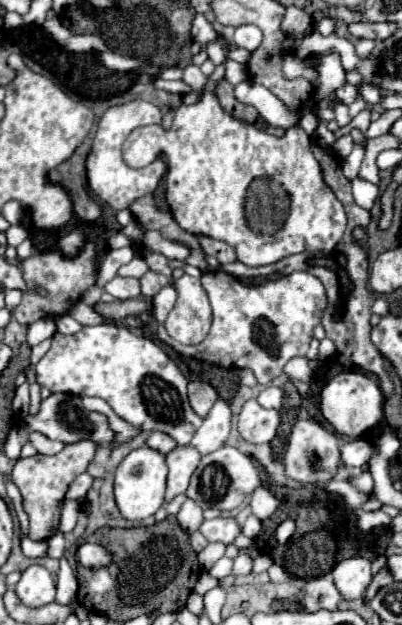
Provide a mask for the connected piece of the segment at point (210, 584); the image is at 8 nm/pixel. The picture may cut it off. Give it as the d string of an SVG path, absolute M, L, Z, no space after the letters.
M202 573L200 575L200 579L196 581L196 585L194 585L194 591L196 593L200 593L200 595L204 595L206 591L210 591L210 589L214 589L214 587L218 587L218 579L214 579L210 573Z

